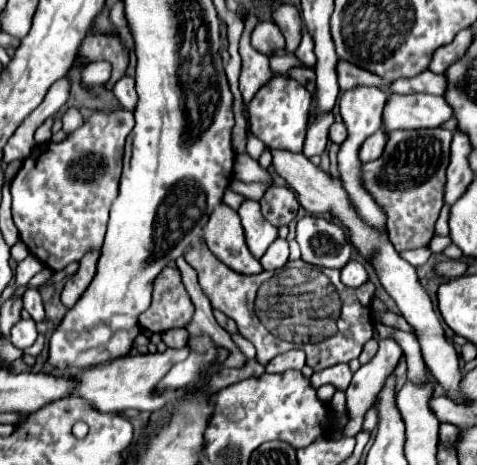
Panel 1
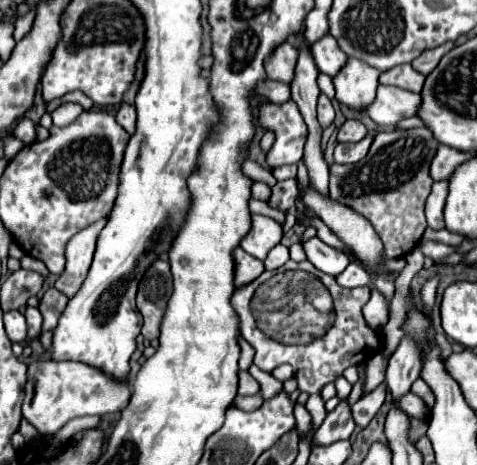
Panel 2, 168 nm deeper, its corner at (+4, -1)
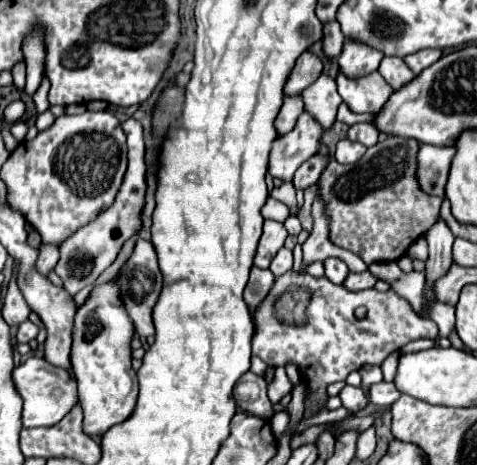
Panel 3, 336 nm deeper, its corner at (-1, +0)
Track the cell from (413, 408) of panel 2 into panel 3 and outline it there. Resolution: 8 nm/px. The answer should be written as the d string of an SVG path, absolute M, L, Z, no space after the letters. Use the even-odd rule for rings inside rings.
M381 381L381 383L371 385L369 391L367 391L369 403L379 405L379 407L383 407L383 405L393 405L399 397L401 397L401 395L399 395L399 391L395 389L395 385L393 385L393 383L387 383L387 381Z

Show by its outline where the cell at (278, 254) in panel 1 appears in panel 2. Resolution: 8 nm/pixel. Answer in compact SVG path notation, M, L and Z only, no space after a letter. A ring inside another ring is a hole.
M278 244L278 246L274 246L274 248L268 252L268 256L266 256L266 260L264 260L264 266L266 266L266 270L276 270L276 268L280 268L282 264L286 264L288 258L290 258L290 256L288 256L288 248L286 248L284 244Z

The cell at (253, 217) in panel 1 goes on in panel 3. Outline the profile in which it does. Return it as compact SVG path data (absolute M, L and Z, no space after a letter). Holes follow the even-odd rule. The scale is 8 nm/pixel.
M265 221L263 225L263 235L257 247L257 255L255 255L255 267L259 269L267 269L271 259L275 257L275 253L283 247L287 237L287 231L283 227L283 223L277 221Z

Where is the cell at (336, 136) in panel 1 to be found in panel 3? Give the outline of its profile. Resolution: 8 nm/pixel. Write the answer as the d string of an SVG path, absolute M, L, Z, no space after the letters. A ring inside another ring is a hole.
M357 123L349 129L349 139L363 143L365 147L373 147L377 143L377 137L379 137L379 131L371 123Z

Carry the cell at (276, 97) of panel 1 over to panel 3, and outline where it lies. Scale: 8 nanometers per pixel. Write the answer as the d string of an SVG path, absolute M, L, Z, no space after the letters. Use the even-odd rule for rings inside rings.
M303 113L293 131L273 141L269 153L269 175L273 179L293 181L293 173L299 165L319 151L321 135L321 125L309 113Z

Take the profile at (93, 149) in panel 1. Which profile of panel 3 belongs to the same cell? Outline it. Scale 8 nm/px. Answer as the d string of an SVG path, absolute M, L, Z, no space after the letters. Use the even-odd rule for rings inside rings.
M85 111L81 115L63 115L55 123L41 131L31 141L21 141L17 149L9 155L1 169L1 179L9 189L9 203L13 209L21 211L23 217L39 231L43 243L61 245L79 227L93 221L103 209L107 209L123 181L127 171L127 143L125 133L117 117L109 111Z

